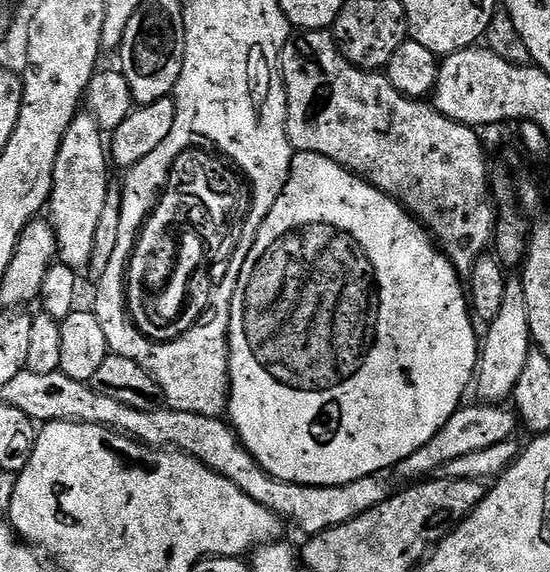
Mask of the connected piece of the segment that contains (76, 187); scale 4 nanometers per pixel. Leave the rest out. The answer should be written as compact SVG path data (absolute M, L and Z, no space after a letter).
M88 113L77 114L71 125L67 125L67 133L63 133L63 145L59 145L59 157L55 157L53 192L47 204L47 219L53 224L57 238L57 259L76 273L88 268L91 249L95 249L95 229L99 225L99 216L103 214L103 204L107 201L111 186L109 167L111 168L111 159L107 154L107 139L97 124L97 119Z

